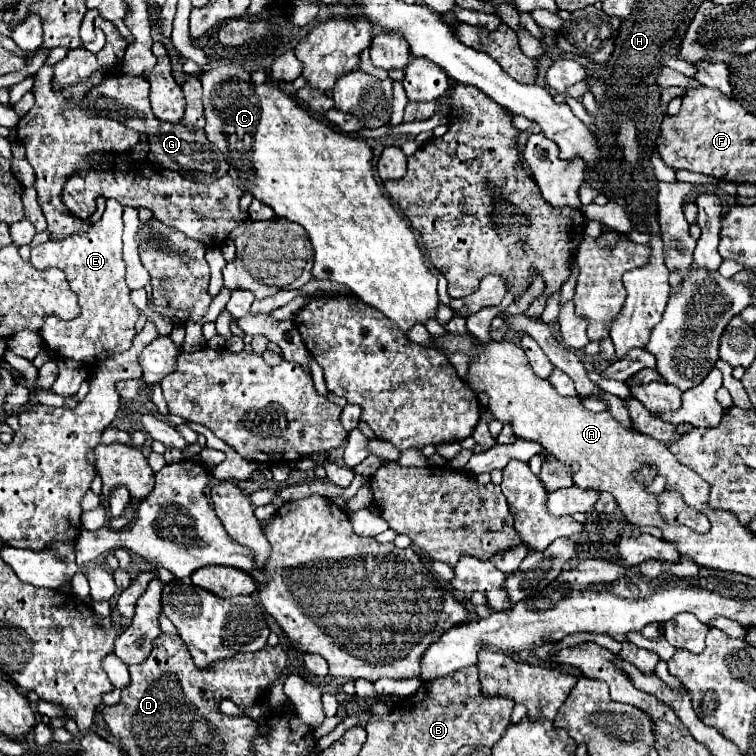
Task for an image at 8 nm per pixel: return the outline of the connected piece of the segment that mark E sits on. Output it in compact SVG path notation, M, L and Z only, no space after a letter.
M118 200L106 202L106 212L90 232L68 236L64 242L46 242L32 250L30 262L38 270L60 268L66 274L70 288L78 294L80 312L74 320L62 320L50 314L40 328L40 338L50 352L90 368L132 346L136 334L134 324L140 314L130 302L130 288L124 280L122 204Z

